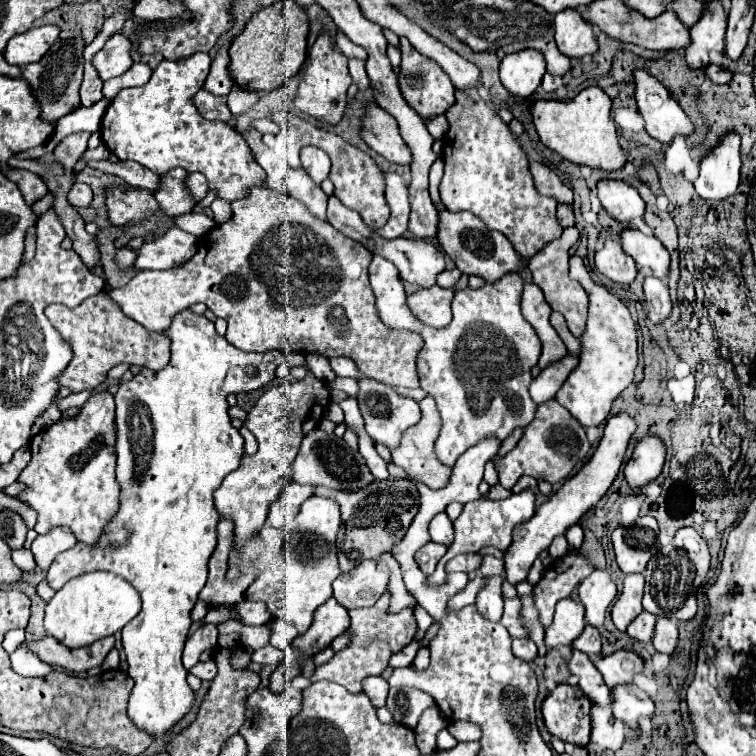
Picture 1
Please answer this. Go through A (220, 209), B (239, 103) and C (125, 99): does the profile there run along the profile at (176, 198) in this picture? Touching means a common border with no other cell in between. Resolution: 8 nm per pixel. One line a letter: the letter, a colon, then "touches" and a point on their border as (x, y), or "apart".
A: apart
B: apart
C: touches (174, 167)

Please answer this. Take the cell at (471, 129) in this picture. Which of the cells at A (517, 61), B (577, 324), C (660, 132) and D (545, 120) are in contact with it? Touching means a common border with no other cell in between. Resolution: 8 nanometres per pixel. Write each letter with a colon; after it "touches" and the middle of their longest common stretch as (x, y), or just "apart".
A: apart
B: touches (548, 243)
C: apart
D: apart

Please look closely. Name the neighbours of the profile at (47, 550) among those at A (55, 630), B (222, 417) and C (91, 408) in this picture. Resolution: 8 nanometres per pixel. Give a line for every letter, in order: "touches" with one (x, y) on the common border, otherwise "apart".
A: apart
B: touches (58, 555)
C: touches (60, 527)

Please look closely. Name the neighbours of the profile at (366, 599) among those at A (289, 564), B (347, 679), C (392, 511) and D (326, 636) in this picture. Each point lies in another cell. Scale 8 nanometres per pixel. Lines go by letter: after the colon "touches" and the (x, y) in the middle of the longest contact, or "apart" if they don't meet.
A: touches (333, 582)
B: touches (370, 605)
C: touches (359, 564)
D: touches (340, 603)

